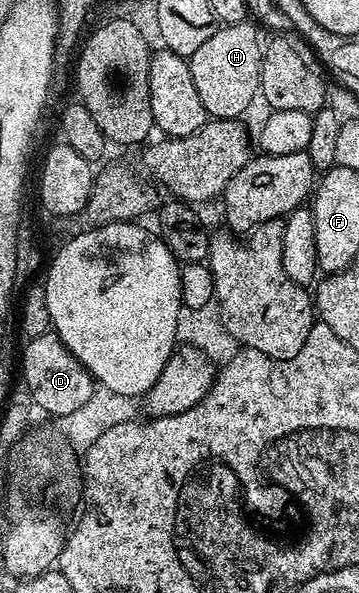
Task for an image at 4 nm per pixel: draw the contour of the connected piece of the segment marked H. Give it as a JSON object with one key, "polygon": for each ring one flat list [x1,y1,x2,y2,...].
{"polygon":[[250,22,241,24,223,24,215,27,212,38,200,45,188,59,190,61,190,73,192,82,196,82,196,91,200,94,200,102,204,102,204,110,207,117,216,120,238,120,241,112,253,102,254,96,259,95,262,82,262,54,263,41,258,41,258,32,250,25]]}

